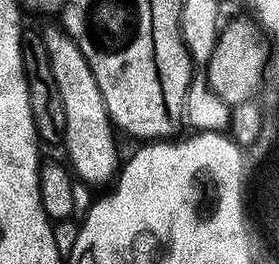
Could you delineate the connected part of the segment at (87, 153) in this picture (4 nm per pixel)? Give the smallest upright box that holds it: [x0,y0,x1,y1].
[41,28,121,187]

